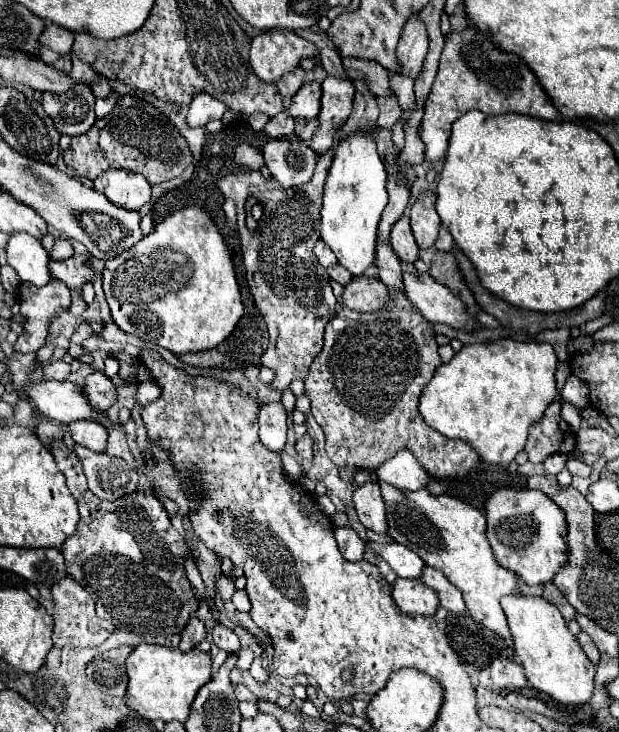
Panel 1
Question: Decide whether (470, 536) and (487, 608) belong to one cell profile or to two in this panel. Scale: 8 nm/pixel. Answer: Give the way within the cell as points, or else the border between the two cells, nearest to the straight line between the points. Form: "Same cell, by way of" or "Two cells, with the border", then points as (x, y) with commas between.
Same cell, by way of (482, 545)

